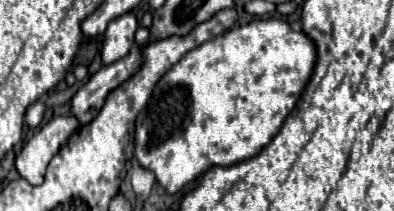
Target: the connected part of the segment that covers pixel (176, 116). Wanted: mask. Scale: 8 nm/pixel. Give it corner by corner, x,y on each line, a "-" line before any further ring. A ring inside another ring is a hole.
282,19
252,21
194,47
158,81
142,109
136,121
136,161
156,175
158,185
166,193
174,195
214,165
230,167
258,155
274,139
274,133
278,133
282,121
294,109
312,75
314,61
314,43
304,33
292,31

